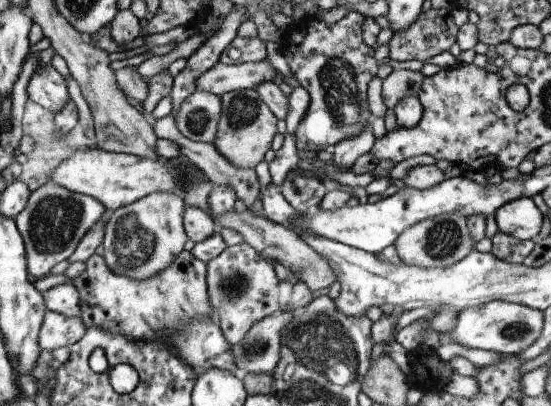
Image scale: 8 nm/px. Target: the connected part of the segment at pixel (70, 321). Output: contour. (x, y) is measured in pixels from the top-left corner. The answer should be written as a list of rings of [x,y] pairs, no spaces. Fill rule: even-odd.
[[[46,311],[42,319],[41,331],[38,334],[40,351],[51,352],[59,347],[68,347],[79,341],[86,331],[80,318],[67,317],[61,313]]]

